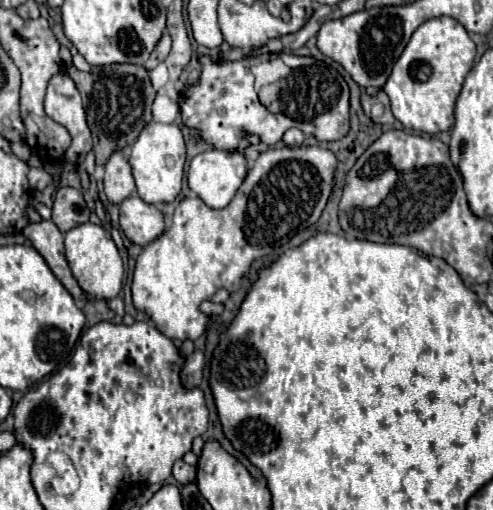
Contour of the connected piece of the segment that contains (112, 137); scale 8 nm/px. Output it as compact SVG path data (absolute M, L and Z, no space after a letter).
M112 64L92 68L90 72L80 72L74 66L68 66L66 72L68 76L72 76L86 108L88 126L94 138L96 164L106 164L116 148L130 146L138 138L142 128L152 120L150 108L156 92L150 84L148 70L134 64Z

